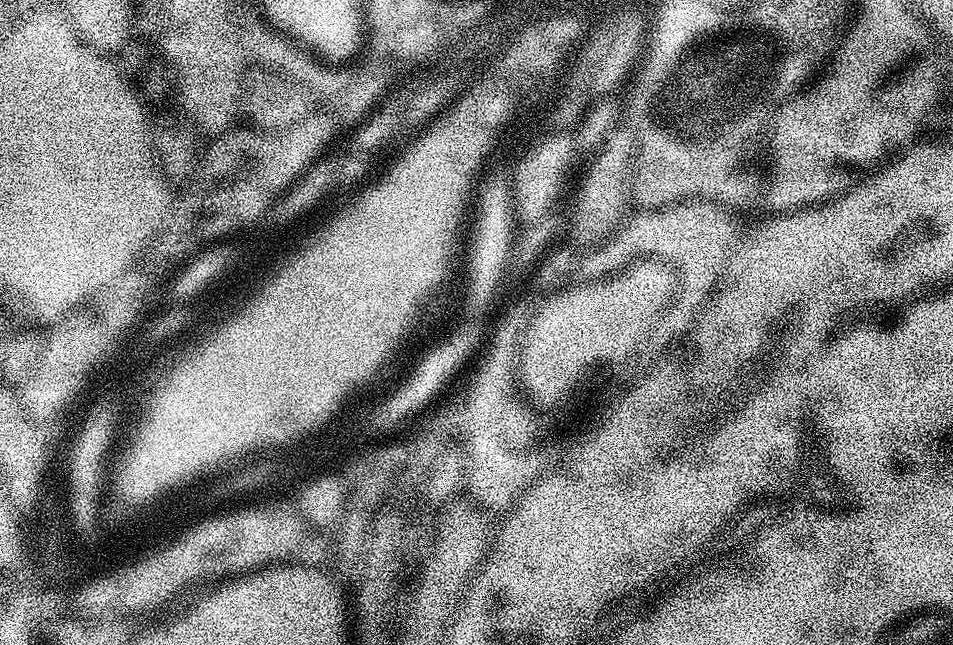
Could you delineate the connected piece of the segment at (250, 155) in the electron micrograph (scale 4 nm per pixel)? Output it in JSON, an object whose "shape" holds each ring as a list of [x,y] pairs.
{"shape":[[[320,112],[309,115],[303,123],[281,131],[279,134],[269,134],[263,130],[253,130],[251,127],[229,130],[217,135],[212,145],[207,145],[202,156],[202,172],[212,180],[220,180],[223,176],[239,177],[251,164],[256,164],[255,179],[273,193],[283,193],[292,188],[305,172],[319,159],[324,143],[336,132],[336,124]]]}

